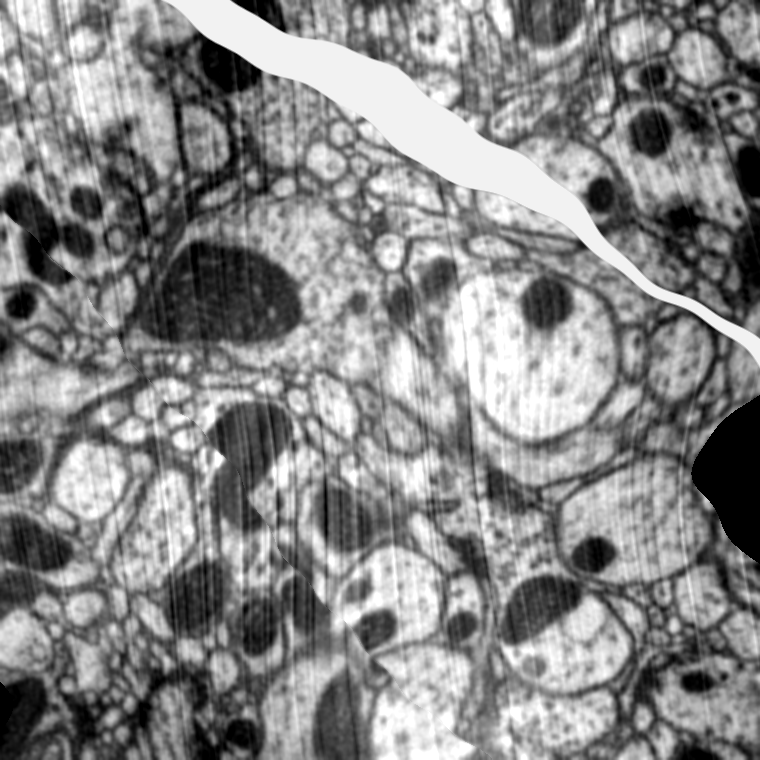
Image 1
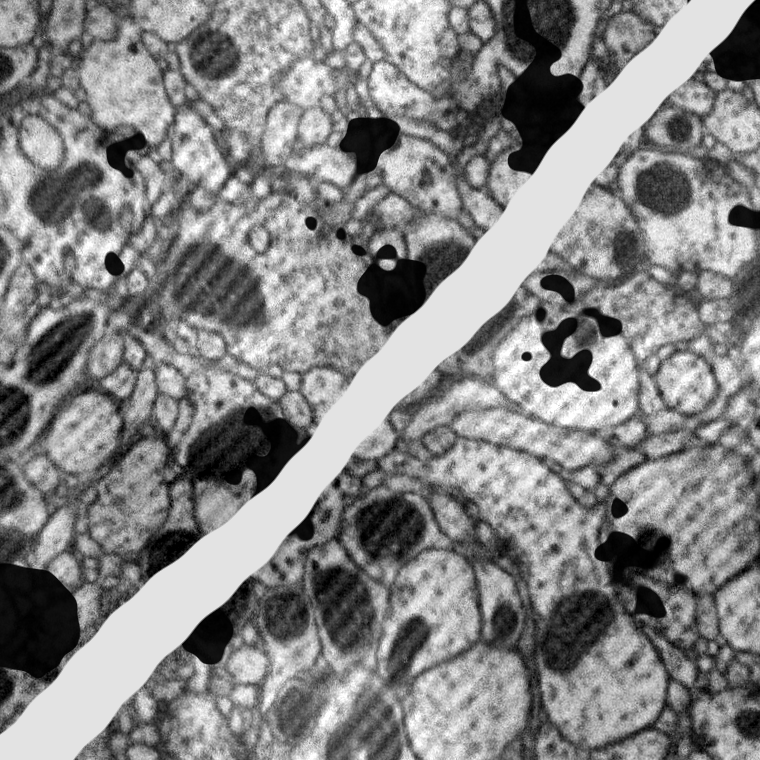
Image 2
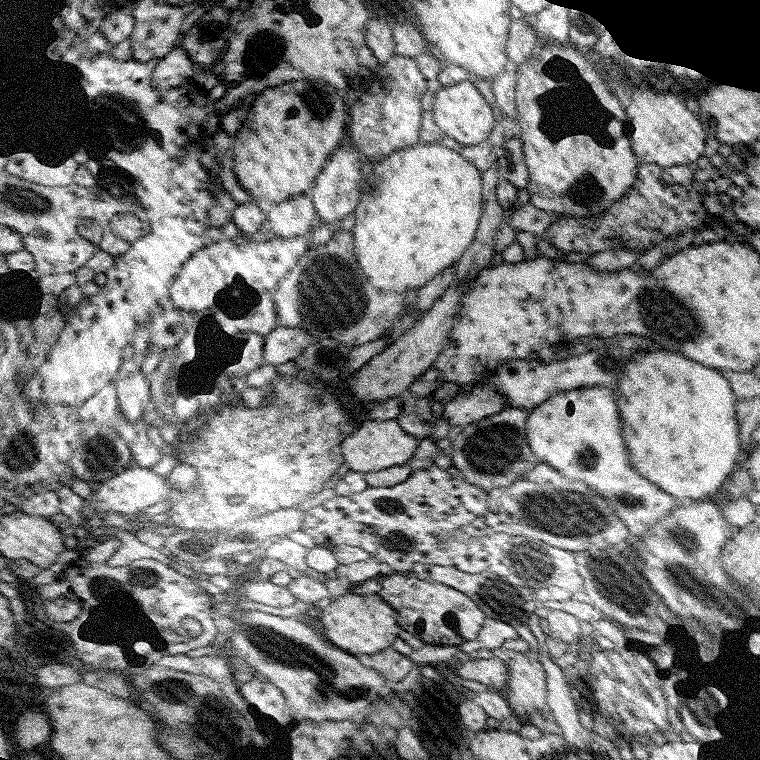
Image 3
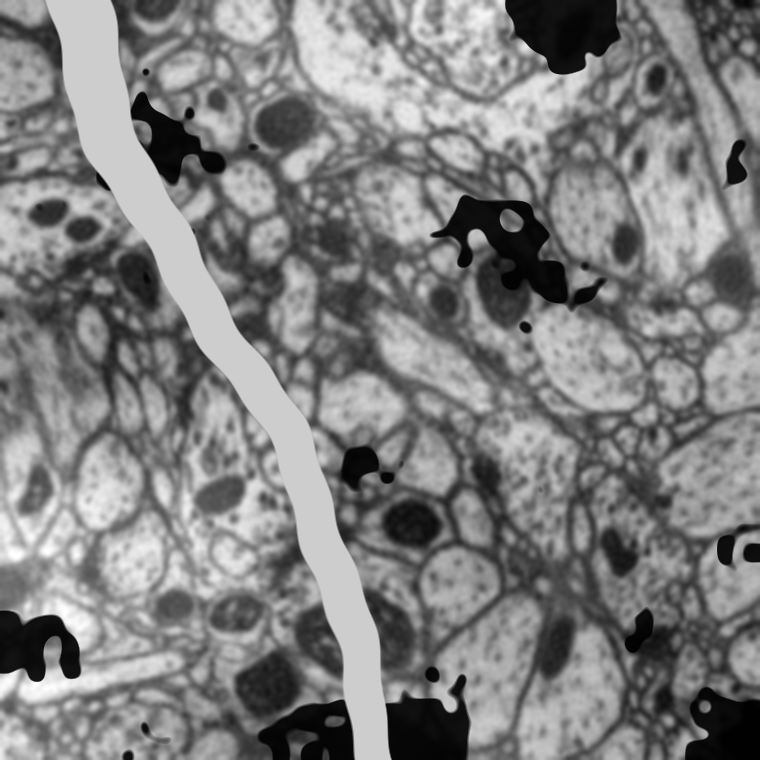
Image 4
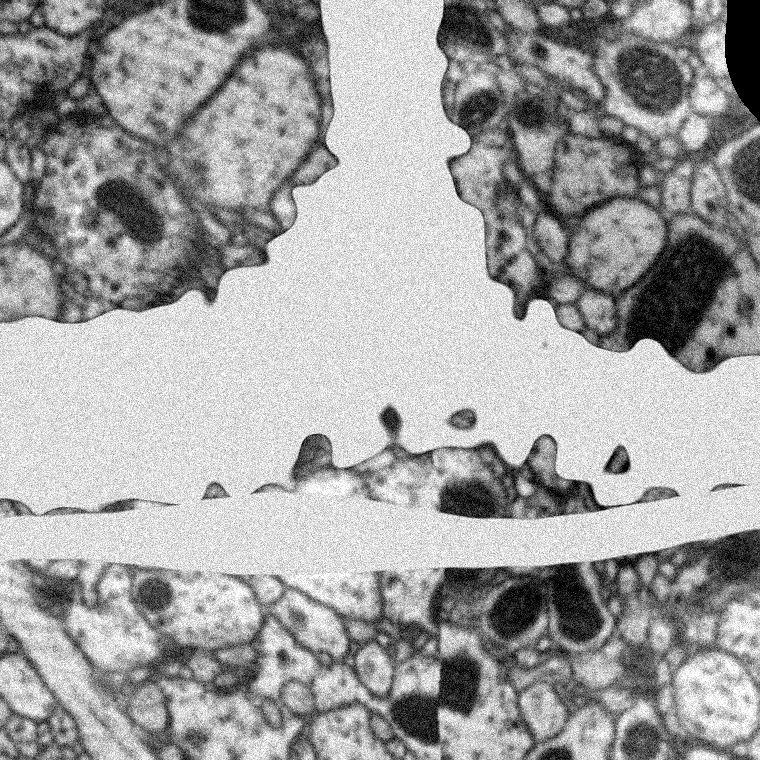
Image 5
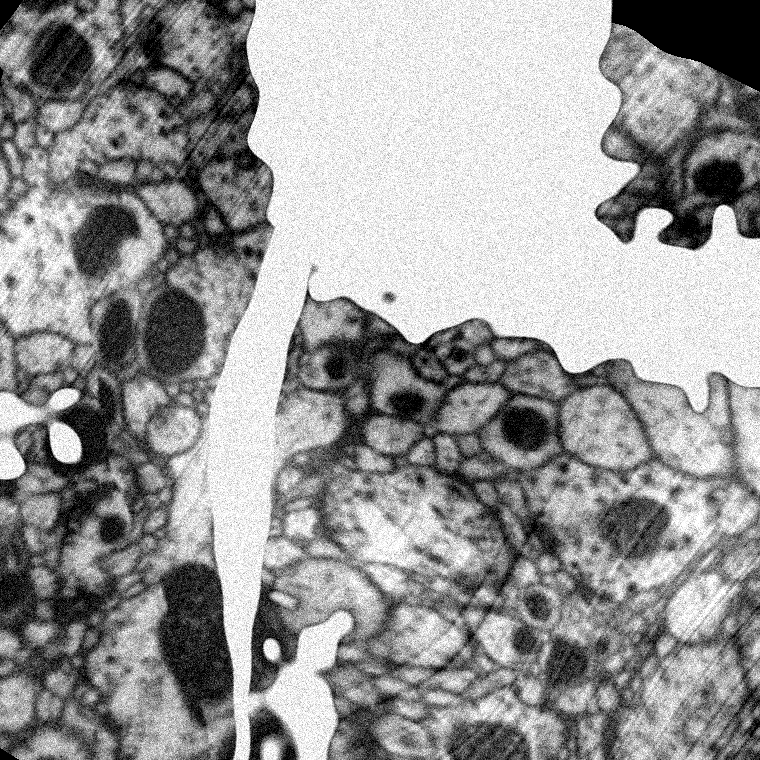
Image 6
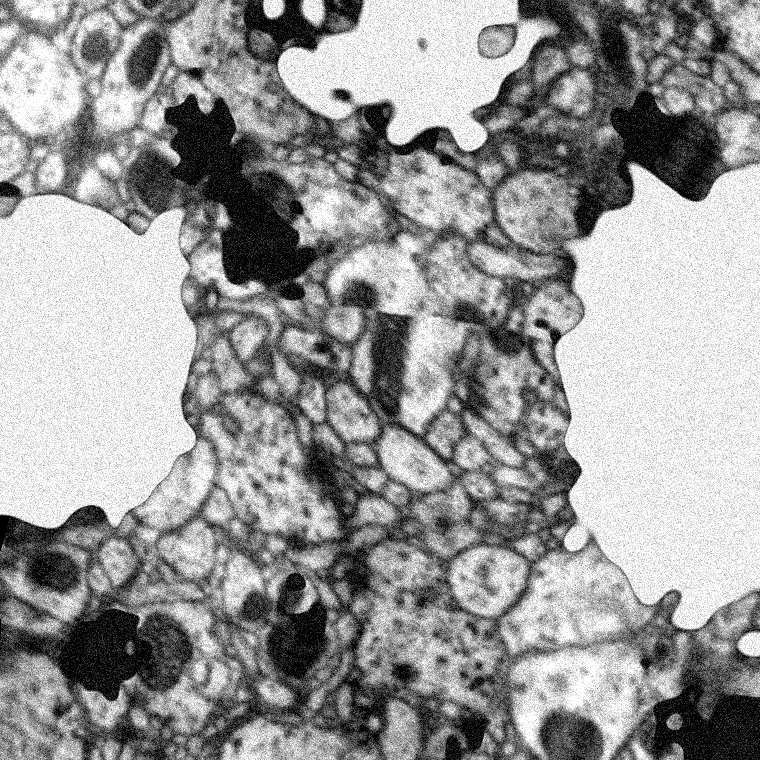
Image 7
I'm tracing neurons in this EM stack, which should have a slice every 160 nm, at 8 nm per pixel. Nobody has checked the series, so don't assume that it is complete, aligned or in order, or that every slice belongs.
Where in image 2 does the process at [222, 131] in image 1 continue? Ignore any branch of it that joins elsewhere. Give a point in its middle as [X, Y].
[197, 156]

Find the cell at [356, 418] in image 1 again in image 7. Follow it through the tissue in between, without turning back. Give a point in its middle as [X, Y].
[351, 417]

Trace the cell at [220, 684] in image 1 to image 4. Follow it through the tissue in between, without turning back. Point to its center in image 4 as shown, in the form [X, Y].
[46, 685]

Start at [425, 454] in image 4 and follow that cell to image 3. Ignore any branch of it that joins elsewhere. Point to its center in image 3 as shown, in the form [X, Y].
[463, 410]

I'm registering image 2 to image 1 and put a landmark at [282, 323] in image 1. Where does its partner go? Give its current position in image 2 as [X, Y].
[279, 317]

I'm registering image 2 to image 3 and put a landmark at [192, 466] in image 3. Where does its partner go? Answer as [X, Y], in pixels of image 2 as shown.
[252, 234]

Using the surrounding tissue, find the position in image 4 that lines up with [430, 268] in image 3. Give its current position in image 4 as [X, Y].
[550, 380]

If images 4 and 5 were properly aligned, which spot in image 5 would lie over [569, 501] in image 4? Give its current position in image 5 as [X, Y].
[203, 276]

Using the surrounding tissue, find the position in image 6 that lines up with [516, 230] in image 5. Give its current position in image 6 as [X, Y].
[402, 559]

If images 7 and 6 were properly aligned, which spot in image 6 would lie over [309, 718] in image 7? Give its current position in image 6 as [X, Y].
[626, 682]

